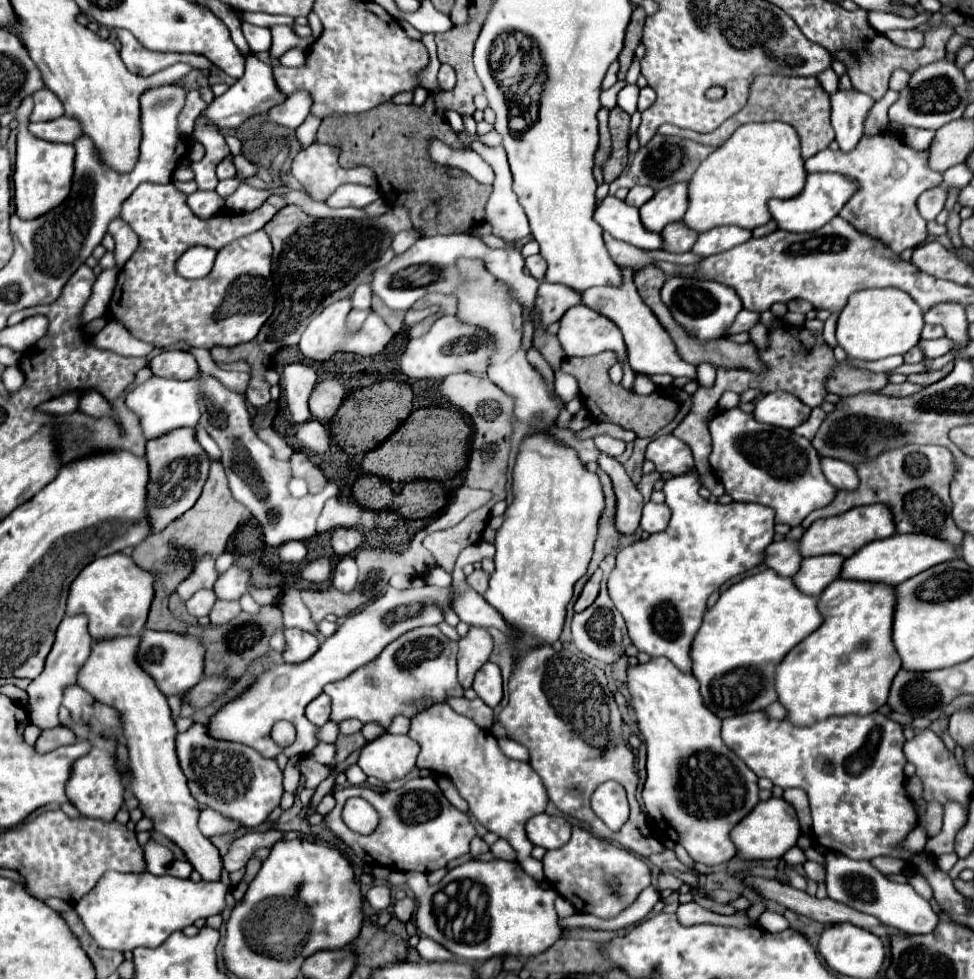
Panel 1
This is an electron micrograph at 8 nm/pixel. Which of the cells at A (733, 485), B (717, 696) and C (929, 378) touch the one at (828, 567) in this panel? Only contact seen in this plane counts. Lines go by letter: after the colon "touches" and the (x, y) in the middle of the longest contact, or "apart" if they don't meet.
A: apart
B: touches (803, 591)
C: apart

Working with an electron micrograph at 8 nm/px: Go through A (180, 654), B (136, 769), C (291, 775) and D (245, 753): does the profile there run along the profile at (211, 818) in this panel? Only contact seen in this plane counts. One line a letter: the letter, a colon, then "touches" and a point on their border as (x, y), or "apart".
A: apart
B: touches (198, 828)
C: apart
D: touches (224, 815)

